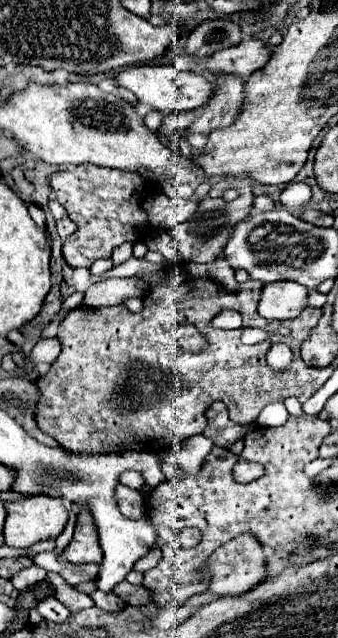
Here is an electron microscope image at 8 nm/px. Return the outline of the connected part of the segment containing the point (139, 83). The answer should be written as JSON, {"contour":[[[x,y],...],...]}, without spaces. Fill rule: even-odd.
{"contour":[[[137,65],[129,67],[115,77],[115,85],[133,91],[139,103],[149,105],[155,111],[171,113],[171,111],[189,111],[201,107],[213,95],[213,83],[195,73],[181,73],[173,65]]]}

